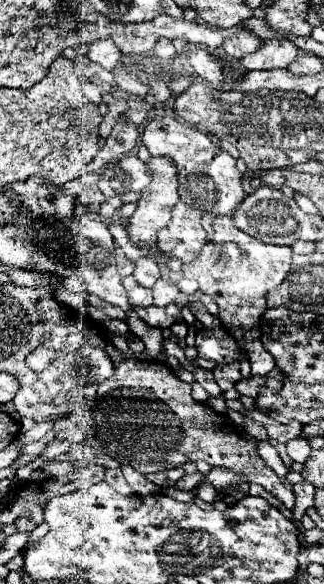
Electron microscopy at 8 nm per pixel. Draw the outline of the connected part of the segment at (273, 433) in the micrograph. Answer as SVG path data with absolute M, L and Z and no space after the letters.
M262 414L258 418L260 424L266 426L268 436L278 440L278 442L288 442L292 438L298 438L302 434L302 424L300 422L290 422L290 424L282 424L282 422L274 422L272 418L266 418L266 414Z

